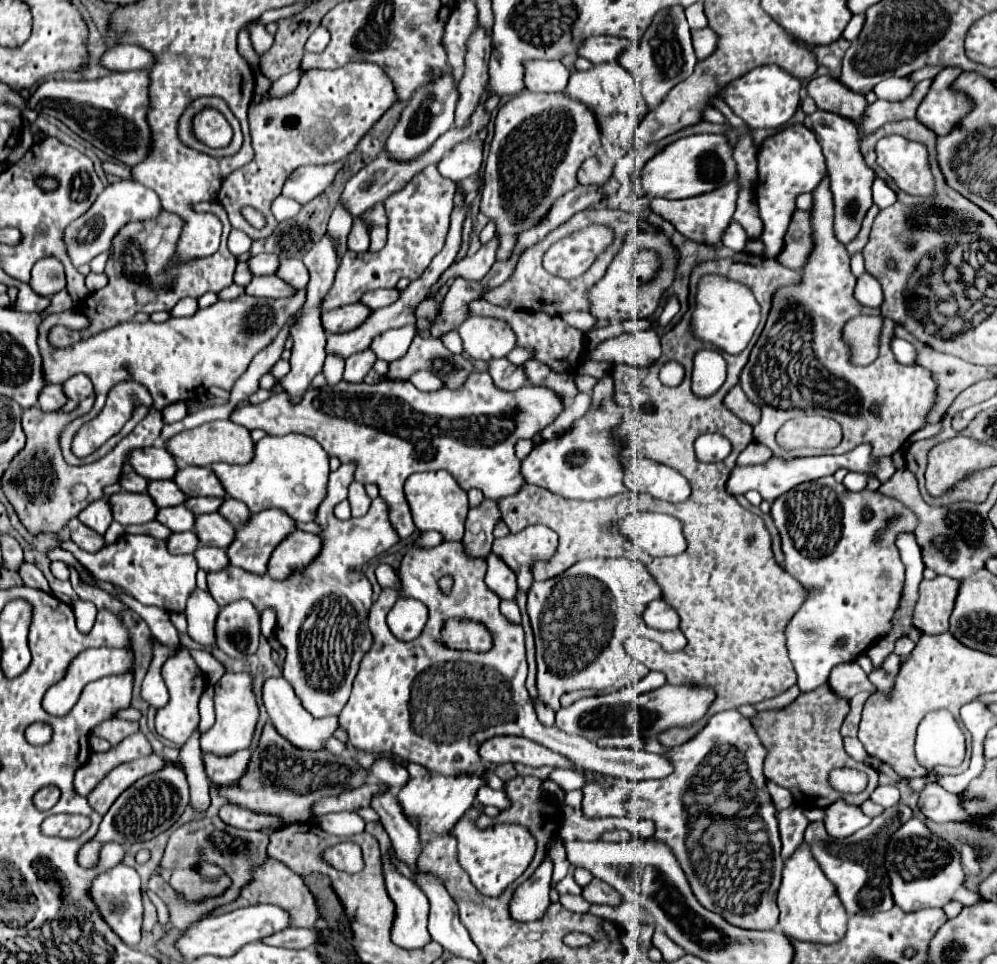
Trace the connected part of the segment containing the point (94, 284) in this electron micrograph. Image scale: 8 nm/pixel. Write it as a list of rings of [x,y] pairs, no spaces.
[[[88,273],[86,275],[86,287],[88,287],[88,291],[102,289],[106,283],[108,283],[108,277],[104,273]]]

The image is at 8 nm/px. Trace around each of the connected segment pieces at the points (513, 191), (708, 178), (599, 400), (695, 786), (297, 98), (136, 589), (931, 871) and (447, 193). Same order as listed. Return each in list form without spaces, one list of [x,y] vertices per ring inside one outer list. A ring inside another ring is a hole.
[[[524,91],[498,109],[494,127],[496,127],[494,139],[484,169],[484,191],[480,199],[480,213],[484,213],[490,221],[496,223],[496,233],[500,241],[496,249],[496,261],[508,261],[512,257],[512,249],[516,245],[518,235],[540,223],[554,205],[554,201],[578,185],[576,171],[584,163],[584,159],[596,155],[596,151],[590,151],[590,145],[598,143],[600,137],[592,111],[582,103],[568,99],[566,93]]]
[[[692,135],[674,141],[656,157],[652,157],[642,169],[642,185],[646,197],[664,199],[688,199],[704,195],[736,179],[738,169],[732,159],[732,145],[724,135]]]
[[[606,375],[595,385],[592,405],[586,415],[576,419],[560,439],[550,443],[536,443],[532,453],[522,461],[522,473],[528,483],[554,491],[556,495],[582,501],[606,499],[626,491],[626,469],[620,459],[634,453],[622,447],[620,439],[614,437],[614,429],[622,423],[622,407],[614,403],[613,395],[613,379]]]
[[[724,711],[724,713],[716,713],[714,717],[710,717],[708,725],[688,743],[684,743],[684,747],[678,749],[670,749],[668,757],[674,761],[676,773],[672,773],[668,779],[660,779],[660,781],[642,781],[642,783],[632,783],[626,779],[608,779],[602,775],[594,775],[594,781],[590,781],[582,793],[582,811],[586,817],[629,817],[636,814],[642,819],[652,819],[656,823],[656,833],[654,839],[664,839],[664,843],[668,843],[668,847],[672,847],[672,851],[676,851],[676,857],[680,859],[680,865],[688,877],[688,883],[692,887],[692,893],[696,895],[696,899],[710,911],[720,913],[728,923],[742,927],[742,929],[758,929],[758,931],[766,931],[766,929],[776,929],[778,925],[778,905],[776,905],[776,891],[782,879],[782,863],[784,859],[780,857],[780,835],[778,835],[778,823],[776,823],[776,807],[770,799],[770,795],[766,793],[766,777],[762,773],[762,763],[766,759],[768,751],[766,747],[760,743],[760,737],[756,735],[756,729],[752,727],[752,721],[746,719],[744,715],[740,715],[738,711]]]
[[[366,61],[346,63],[340,69],[304,71],[298,87],[286,97],[262,99],[258,105],[252,103],[248,109],[248,121],[256,153],[254,163],[228,175],[218,193],[218,201],[228,211],[232,227],[244,231],[250,239],[270,237],[278,227],[270,205],[282,193],[288,175],[300,165],[324,165],[348,157],[392,103],[396,103],[392,79],[382,67]],[[246,205],[252,205],[266,215],[268,223],[264,229],[254,229],[240,215],[240,209]]]
[[[122,535],[116,543],[108,545],[98,553],[86,553],[72,541],[62,542],[61,549],[72,551],[74,557],[84,563],[96,575],[96,579],[114,583],[128,591],[142,605],[156,605],[168,613],[182,613],[186,595],[196,587],[196,559],[192,555],[172,555],[166,541],[150,535]]]
[[[910,819],[890,839],[886,865],[890,873],[890,887],[894,903],[902,911],[920,911],[928,907],[944,907],[948,901],[960,901],[964,906],[977,903],[981,896],[964,889],[964,869],[960,853],[928,829],[922,819]]]
[[[428,165],[416,173],[400,193],[394,193],[390,199],[386,199],[386,211],[390,219],[386,247],[378,253],[346,251],[336,271],[332,291],[328,293],[328,299],[324,299],[324,309],[330,311],[348,303],[358,303],[366,291],[396,287],[402,277],[408,277],[410,281],[418,279],[444,247],[450,213],[454,211],[454,193],[456,185],[450,179],[444,179],[436,165]]]

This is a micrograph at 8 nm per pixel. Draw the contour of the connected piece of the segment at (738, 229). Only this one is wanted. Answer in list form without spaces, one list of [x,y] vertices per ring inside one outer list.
[[[732,221],[722,237],[724,247],[730,247],[732,251],[742,251],[746,247],[746,241],[748,241],[748,237],[746,237],[746,231],[742,229],[742,225]]]

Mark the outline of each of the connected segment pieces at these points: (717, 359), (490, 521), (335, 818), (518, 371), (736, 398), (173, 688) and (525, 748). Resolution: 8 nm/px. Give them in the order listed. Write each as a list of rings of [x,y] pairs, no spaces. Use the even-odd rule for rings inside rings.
[[[700,349],[694,355],[692,391],[698,397],[710,397],[726,379],[726,361],[716,349]]]
[[[484,499],[482,505],[478,505],[476,509],[470,509],[462,543],[466,545],[472,557],[488,557],[494,541],[492,529],[500,519],[502,517],[500,517],[498,503],[492,499]]]
[[[330,813],[318,817],[318,825],[332,835],[350,837],[364,831],[366,823],[358,813]]]
[[[506,357],[492,359],[488,373],[492,375],[496,387],[504,387],[506,391],[520,389],[520,387],[524,387],[528,383],[524,367],[522,365],[512,365]]]
[[[736,385],[728,395],[726,395],[726,405],[732,409],[742,421],[748,421],[750,425],[756,425],[760,421],[760,407],[754,405],[746,393],[742,391],[740,385]]]
[[[178,647],[176,653],[172,657],[166,659],[164,667],[162,667],[162,677],[164,683],[170,691],[170,703],[164,709],[158,709],[155,717],[155,728],[157,733],[174,741],[174,743],[186,743],[188,737],[192,735],[192,729],[198,727],[200,715],[198,715],[198,701],[206,689],[206,681],[204,681],[204,673],[202,669],[196,665],[196,661],[192,659],[192,655],[188,653],[188,649]]]
[[[514,735],[492,737],[480,745],[478,753],[482,761],[494,763],[494,765],[502,765],[510,761],[510,763],[524,763],[530,767],[554,765],[554,767],[572,769],[572,763],[568,763],[568,759],[562,759],[562,755],[556,755],[534,741],[528,741],[524,737],[514,737]]]

